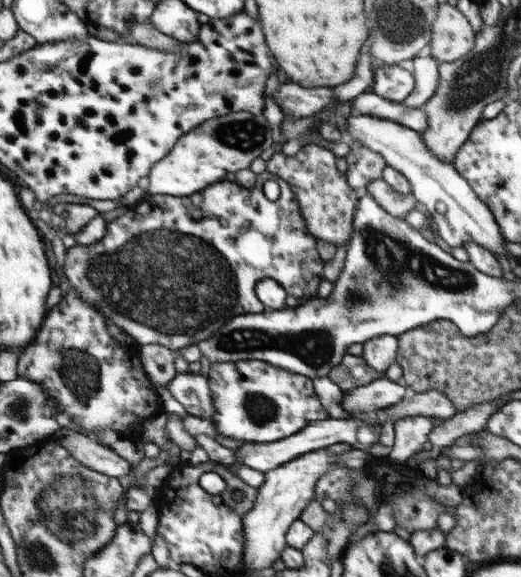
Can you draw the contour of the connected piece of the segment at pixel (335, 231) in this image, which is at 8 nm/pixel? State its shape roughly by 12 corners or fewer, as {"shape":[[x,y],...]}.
{"shape":[[277,151],[266,170],[295,191],[307,232],[341,247],[358,209],[333,151]]}

